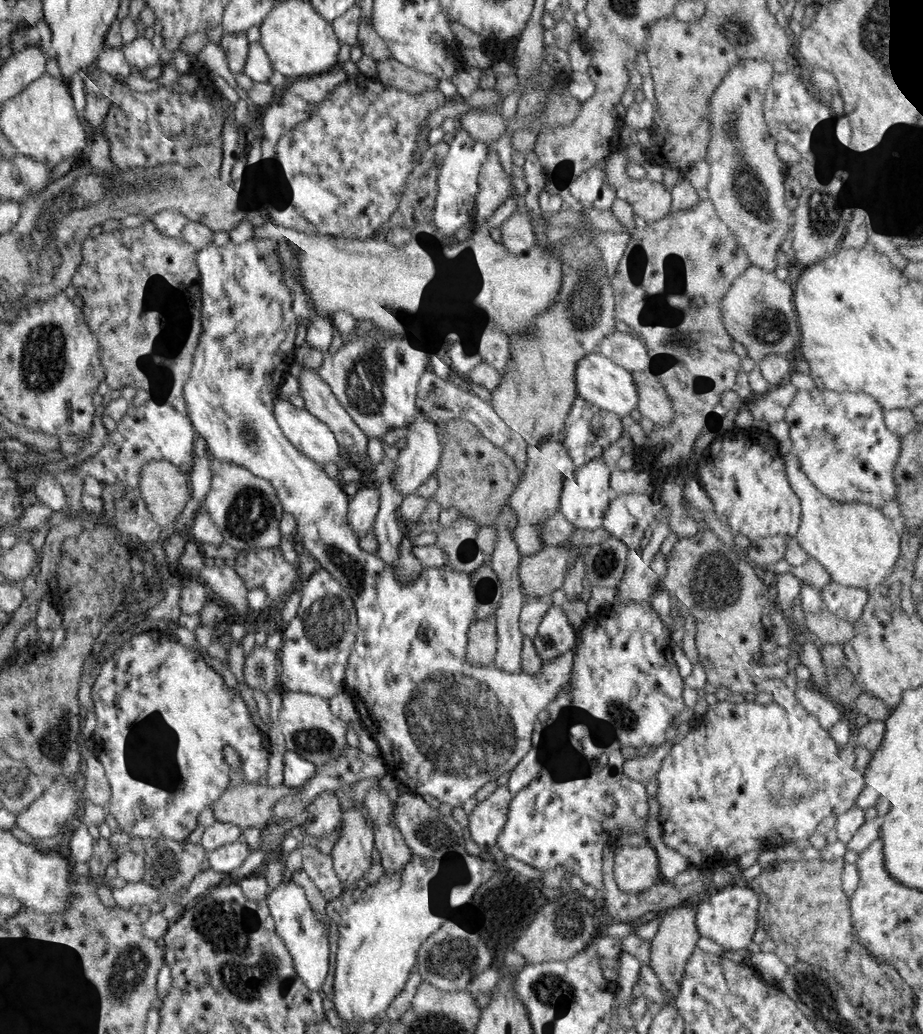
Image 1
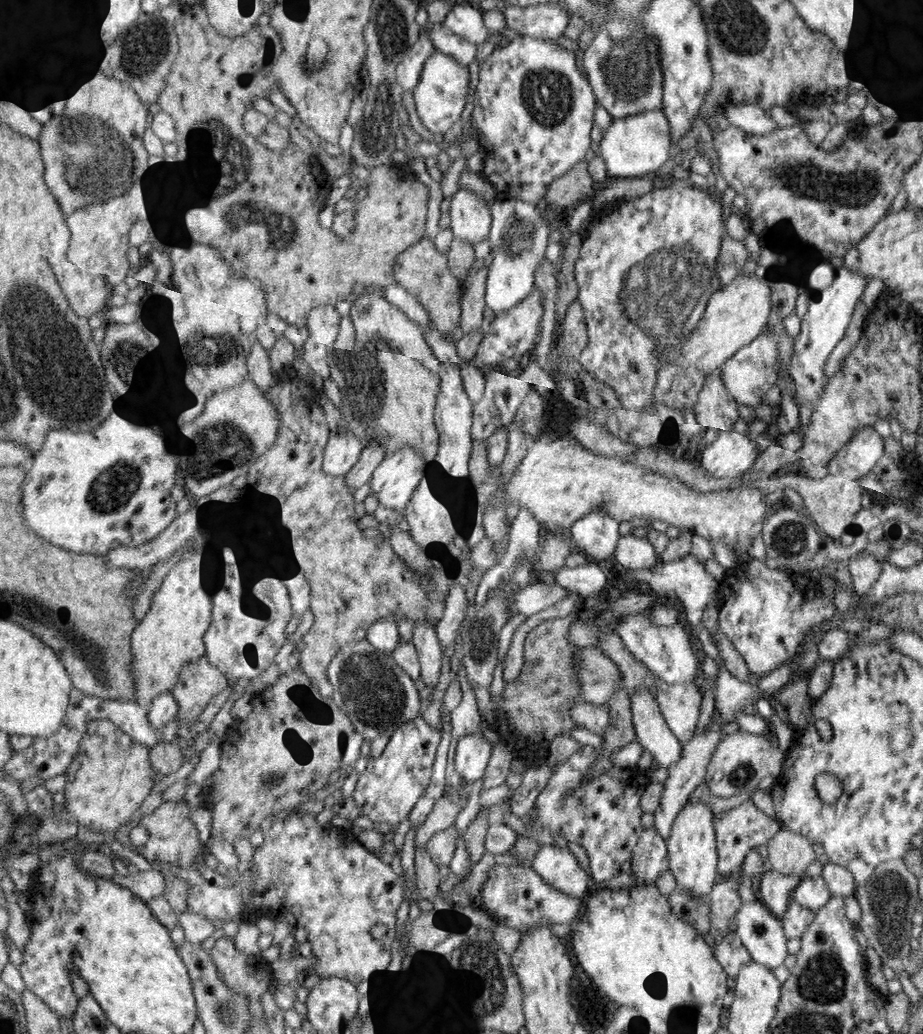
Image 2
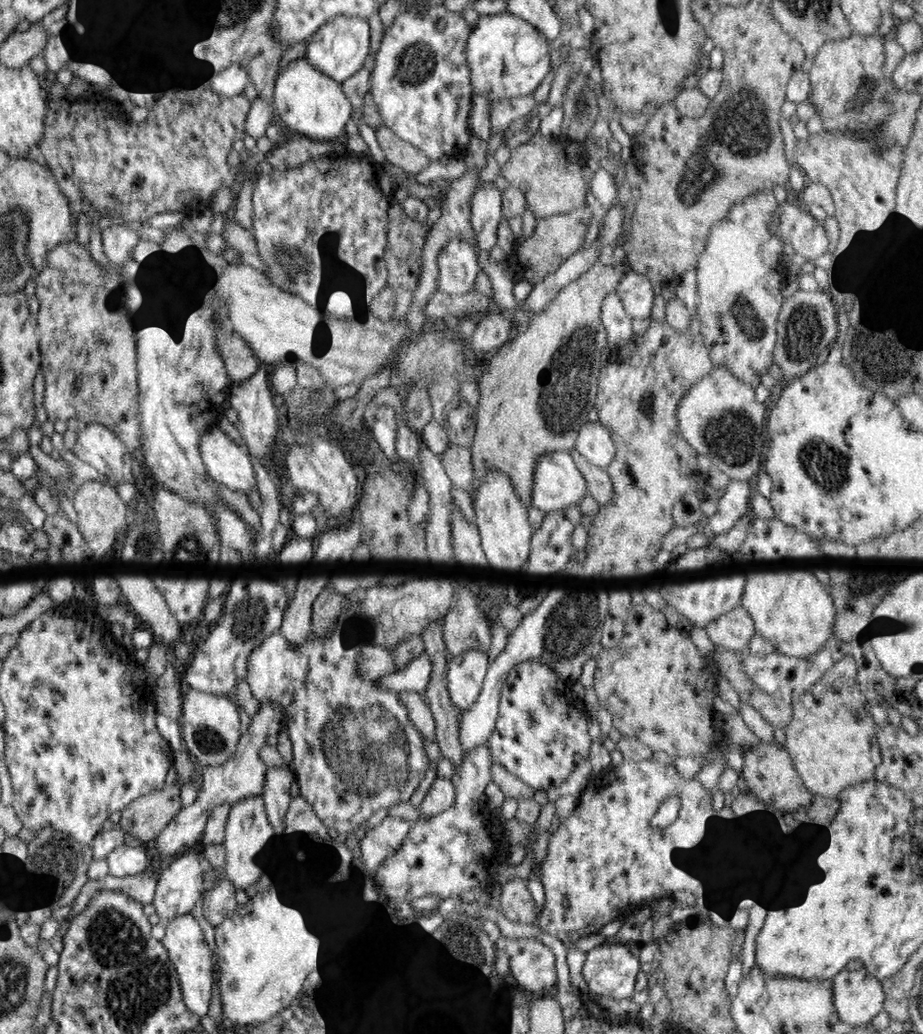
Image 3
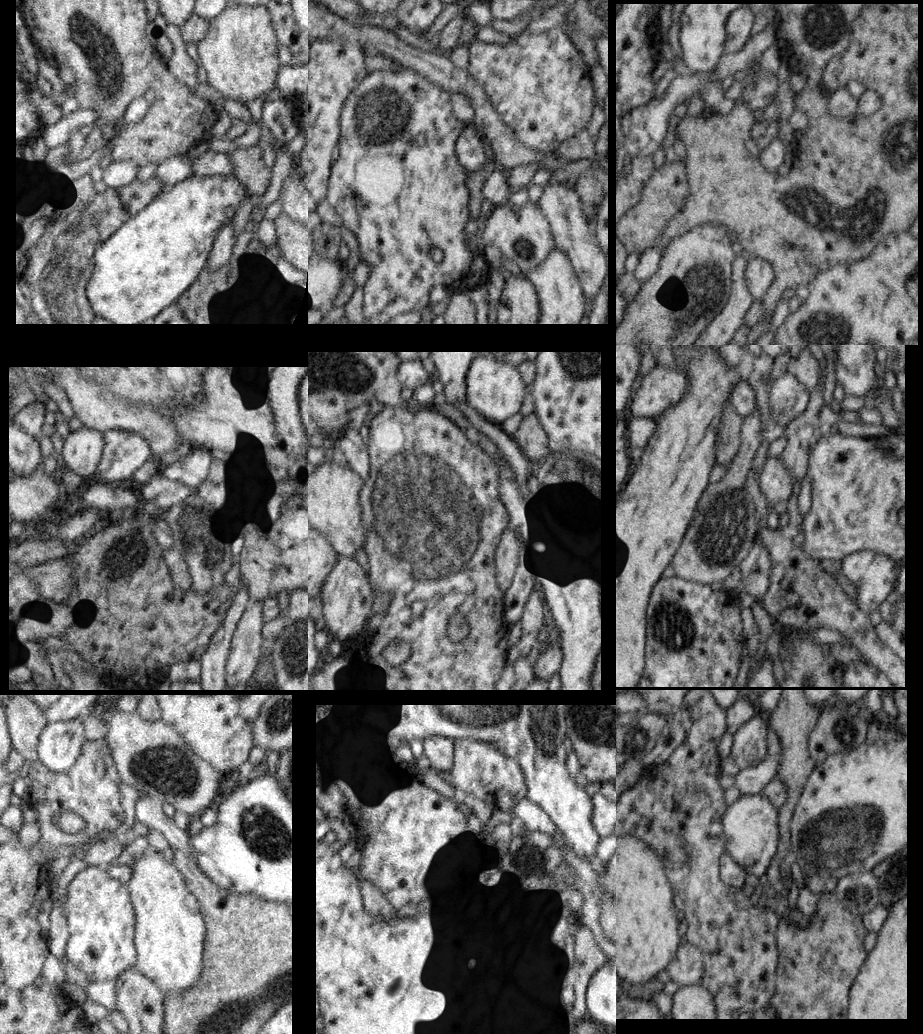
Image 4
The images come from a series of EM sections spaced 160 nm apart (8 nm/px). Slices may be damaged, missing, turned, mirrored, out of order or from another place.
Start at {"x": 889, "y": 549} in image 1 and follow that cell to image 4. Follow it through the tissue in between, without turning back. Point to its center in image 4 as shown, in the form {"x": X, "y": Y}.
{"x": 169, "y": 932}

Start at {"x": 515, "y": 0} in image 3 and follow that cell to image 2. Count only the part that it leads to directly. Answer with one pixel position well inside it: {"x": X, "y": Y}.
{"x": 407, "y": 73}

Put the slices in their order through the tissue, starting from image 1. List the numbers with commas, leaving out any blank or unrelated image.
1, 3, 2, 4

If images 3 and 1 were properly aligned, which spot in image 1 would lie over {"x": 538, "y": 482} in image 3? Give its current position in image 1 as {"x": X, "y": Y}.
{"x": 568, "y": 383}

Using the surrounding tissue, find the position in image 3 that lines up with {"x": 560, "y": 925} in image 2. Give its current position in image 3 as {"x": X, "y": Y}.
{"x": 380, "y": 888}

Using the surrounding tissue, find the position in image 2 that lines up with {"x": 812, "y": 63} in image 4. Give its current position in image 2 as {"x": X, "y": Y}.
{"x": 323, "y": 100}

